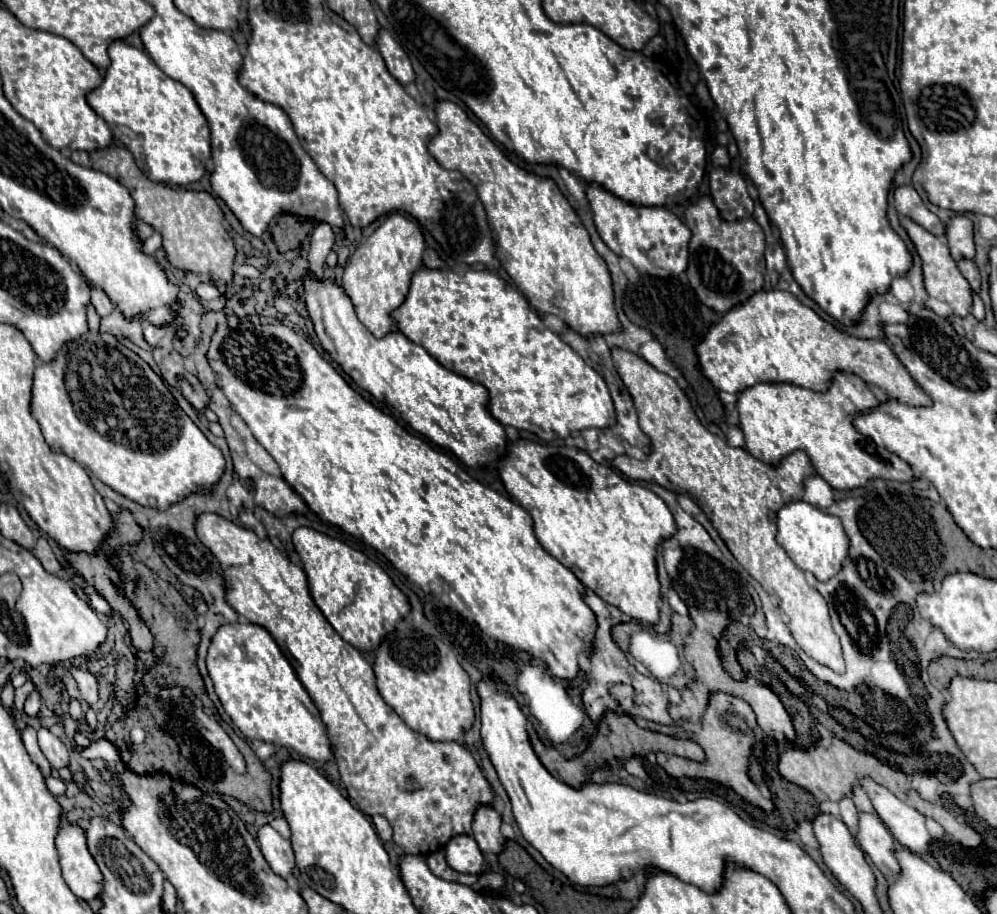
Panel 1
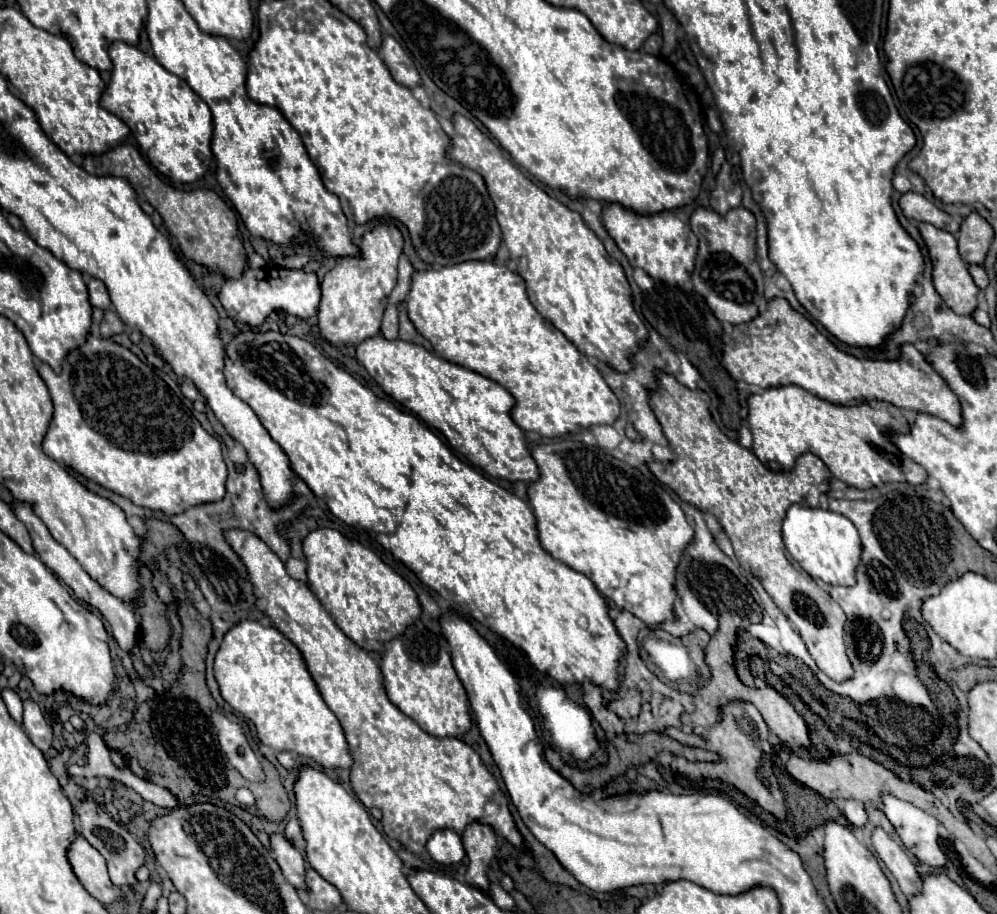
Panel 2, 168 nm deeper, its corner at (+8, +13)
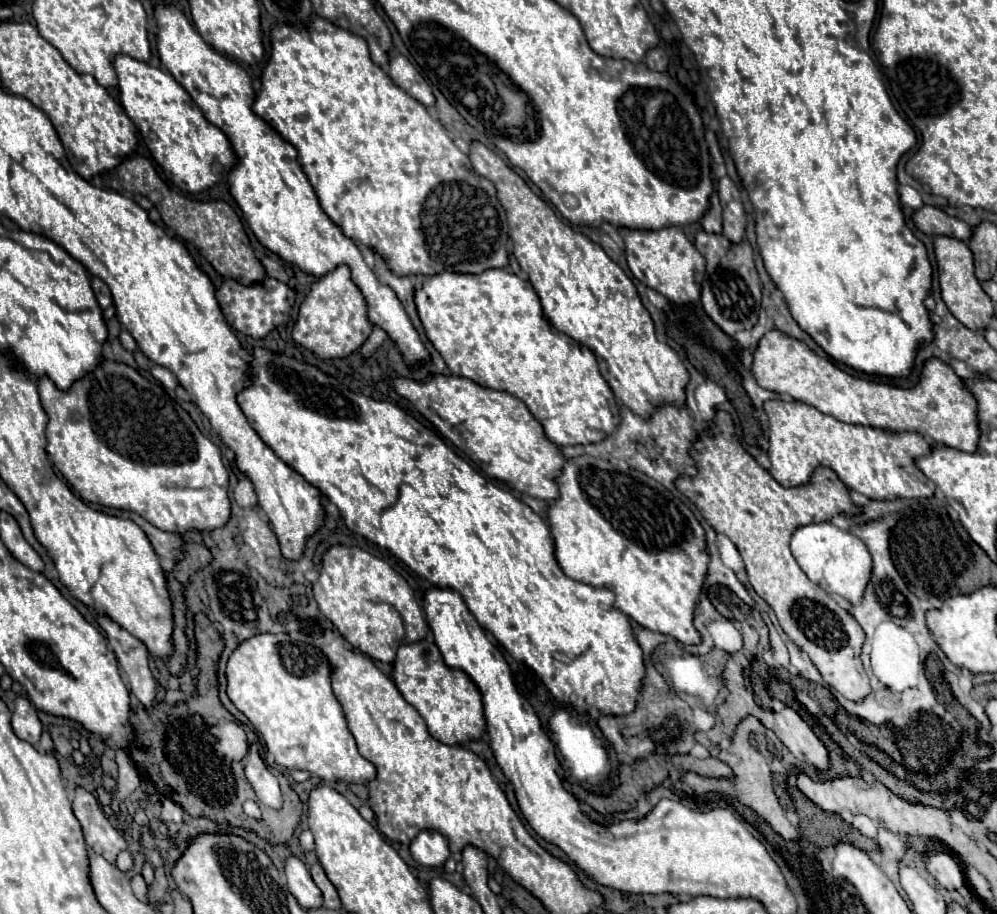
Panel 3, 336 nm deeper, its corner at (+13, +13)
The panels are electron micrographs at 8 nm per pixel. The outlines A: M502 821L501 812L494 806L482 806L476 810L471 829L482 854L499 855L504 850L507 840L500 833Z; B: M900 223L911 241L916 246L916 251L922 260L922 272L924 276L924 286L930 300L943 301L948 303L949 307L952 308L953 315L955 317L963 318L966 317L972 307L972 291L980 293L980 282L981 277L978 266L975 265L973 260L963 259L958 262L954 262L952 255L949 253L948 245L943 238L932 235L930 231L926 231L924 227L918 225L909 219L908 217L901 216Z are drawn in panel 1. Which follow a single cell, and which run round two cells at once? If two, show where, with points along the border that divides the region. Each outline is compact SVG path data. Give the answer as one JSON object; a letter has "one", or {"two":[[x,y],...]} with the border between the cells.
{"A":"one","B":{"two":[[957,262],[956,266],[959,272],[967,280],[972,290]]}}

